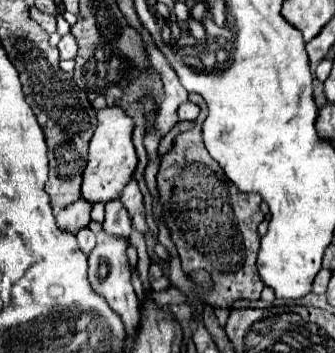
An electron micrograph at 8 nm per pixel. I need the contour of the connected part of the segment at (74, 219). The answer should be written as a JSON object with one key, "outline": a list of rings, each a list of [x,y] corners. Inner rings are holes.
{"outline":[[[79,197],[79,201],[75,201],[75,205],[67,205],[67,209],[61,209],[55,215],[57,217],[57,225],[61,229],[77,233],[81,227],[85,227],[89,223],[91,209],[93,209],[93,205],[83,201],[83,197]]]}

